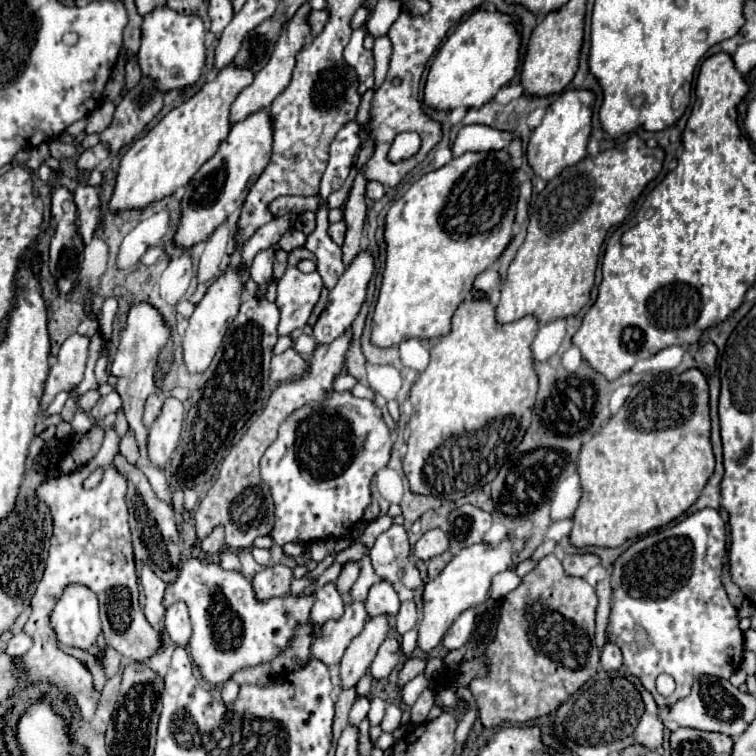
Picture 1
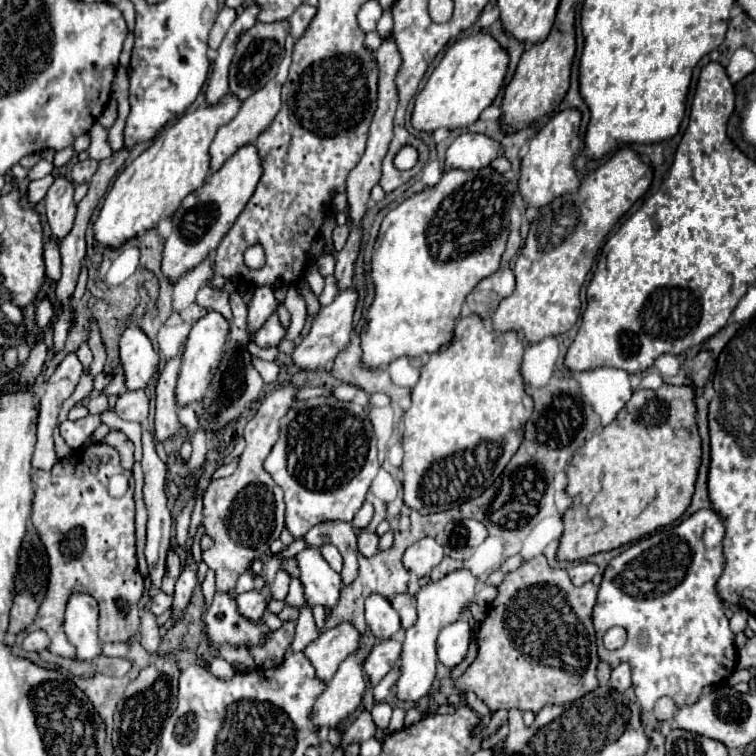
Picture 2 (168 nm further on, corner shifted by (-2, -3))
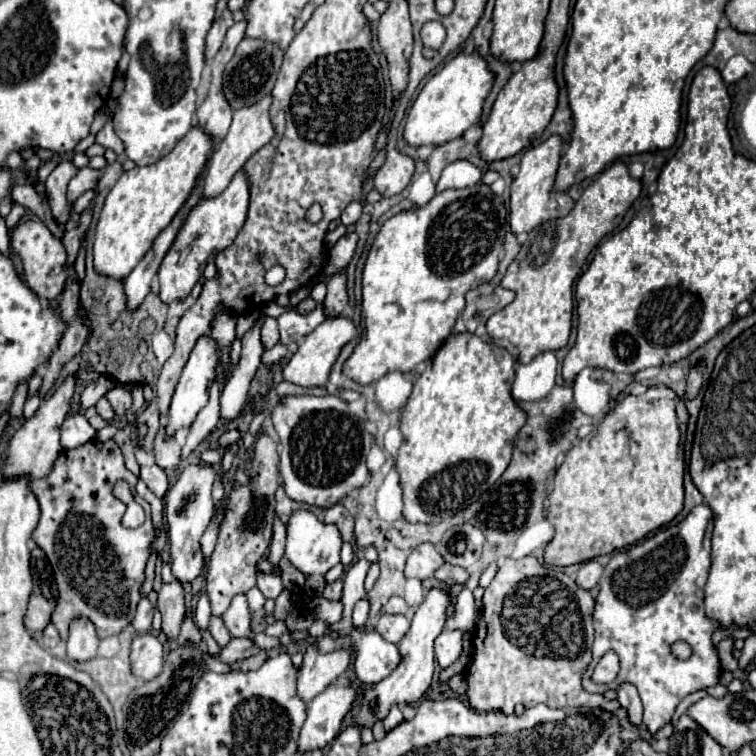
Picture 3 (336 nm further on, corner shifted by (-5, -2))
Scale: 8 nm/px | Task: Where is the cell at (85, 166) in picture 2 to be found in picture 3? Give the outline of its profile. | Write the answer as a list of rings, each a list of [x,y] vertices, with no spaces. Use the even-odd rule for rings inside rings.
[[[80,168],[78,174],[70,180],[68,184],[68,192],[66,192],[66,198],[70,204],[76,202],[78,196],[82,196],[86,190],[94,190],[98,186],[98,180],[100,180],[100,172],[98,170],[92,170],[92,168]]]

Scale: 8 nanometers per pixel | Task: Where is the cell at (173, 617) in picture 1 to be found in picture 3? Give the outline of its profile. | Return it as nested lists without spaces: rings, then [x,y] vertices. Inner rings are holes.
[[[190,464],[182,470],[176,484],[168,488],[164,496],[164,514],[168,520],[168,540],[170,540],[170,562],[172,562],[172,574],[180,582],[192,582],[200,570],[202,570],[202,552],[200,552],[200,536],[204,534],[212,514],[214,514],[214,502],[212,502],[212,484],[216,480],[216,470],[210,464]]]

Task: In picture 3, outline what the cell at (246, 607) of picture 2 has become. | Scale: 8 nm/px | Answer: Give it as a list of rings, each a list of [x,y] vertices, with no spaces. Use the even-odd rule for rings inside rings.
[[[238,594],[232,598],[228,610],[222,614],[224,626],[228,628],[232,638],[242,638],[248,636],[250,632],[250,610],[244,594]]]

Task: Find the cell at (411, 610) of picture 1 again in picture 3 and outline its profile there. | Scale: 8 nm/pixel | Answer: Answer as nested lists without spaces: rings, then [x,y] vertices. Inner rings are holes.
[[[392,596],[390,602],[382,608],[384,614],[404,614],[406,612],[406,602],[400,596]]]

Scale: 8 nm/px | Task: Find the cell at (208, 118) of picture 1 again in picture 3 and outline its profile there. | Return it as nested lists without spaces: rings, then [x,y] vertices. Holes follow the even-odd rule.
[[[196,126],[178,146],[152,166],[136,166],[120,176],[106,196],[94,238],[94,270],[100,276],[124,280],[140,258],[152,248],[154,238],[172,222],[180,206],[198,182],[198,176],[212,154],[210,138]]]

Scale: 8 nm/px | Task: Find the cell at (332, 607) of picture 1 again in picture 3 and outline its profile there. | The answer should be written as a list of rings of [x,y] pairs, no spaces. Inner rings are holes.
[[[302,508],[302,510],[294,510],[288,518],[286,524],[286,558],[306,576],[306,594],[310,598],[314,596],[322,596],[322,590],[326,586],[324,582],[324,574],[340,562],[340,546],[342,546],[342,538],[340,532],[336,528],[336,524],[326,524],[322,522],[312,510]]]

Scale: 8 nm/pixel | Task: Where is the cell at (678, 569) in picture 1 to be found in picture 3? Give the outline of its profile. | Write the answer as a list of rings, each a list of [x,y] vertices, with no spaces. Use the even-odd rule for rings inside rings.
[[[706,504],[694,506],[690,514],[676,526],[662,528],[654,536],[638,542],[636,546],[614,554],[600,578],[600,594],[596,598],[594,608],[596,638],[592,646],[592,662],[588,664],[582,676],[582,686],[586,692],[598,692],[594,690],[598,686],[592,684],[590,680],[592,670],[606,654],[606,650],[614,650],[620,658],[620,672],[618,678],[606,686],[606,690],[618,690],[622,682],[634,684],[644,704],[644,726],[652,736],[664,724],[670,722],[682,698],[718,684],[722,672],[718,666],[718,652],[712,646],[712,634],[718,630],[718,622],[708,620],[702,606],[702,590],[710,570],[710,536],[712,536],[712,510],[708,510]],[[676,640],[684,640],[692,646],[694,654],[688,660],[678,660],[670,654],[670,646]]]

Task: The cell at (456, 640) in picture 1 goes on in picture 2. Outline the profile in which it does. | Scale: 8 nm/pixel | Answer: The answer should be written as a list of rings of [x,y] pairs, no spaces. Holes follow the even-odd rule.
[[[459,619],[445,627],[437,639],[437,657],[443,665],[455,667],[463,661],[471,641],[471,627],[465,619]]]

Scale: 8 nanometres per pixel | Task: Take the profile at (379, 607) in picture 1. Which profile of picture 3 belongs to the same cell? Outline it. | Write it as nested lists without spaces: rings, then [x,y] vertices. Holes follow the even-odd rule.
[[[382,614],[378,620],[378,626],[376,626],[376,630],[382,634],[382,638],[392,644],[398,644],[404,638],[404,634],[408,632],[408,628],[410,628],[410,620],[402,614]]]

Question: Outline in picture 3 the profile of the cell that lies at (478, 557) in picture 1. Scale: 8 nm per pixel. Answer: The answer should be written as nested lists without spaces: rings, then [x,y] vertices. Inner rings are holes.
[[[432,588],[428,592],[426,600],[420,604],[420,608],[416,610],[416,614],[412,618],[412,626],[408,630],[408,634],[398,644],[398,650],[400,650],[400,656],[402,656],[400,664],[384,680],[376,682],[376,684],[372,684],[370,688],[364,690],[360,704],[358,704],[358,710],[354,712],[350,724],[358,726],[358,728],[372,728],[374,722],[384,720],[388,716],[392,706],[414,704],[424,696],[424,692],[428,690],[432,676],[434,676],[434,646],[432,644],[444,628],[448,606],[450,606],[450,596],[444,590]]]

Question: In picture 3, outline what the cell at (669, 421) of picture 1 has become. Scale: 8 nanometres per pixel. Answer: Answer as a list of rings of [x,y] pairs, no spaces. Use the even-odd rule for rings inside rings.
[[[650,386],[644,394],[630,394],[618,402],[596,430],[566,452],[566,460],[558,466],[552,492],[548,494],[546,518],[554,526],[554,538],[544,550],[546,564],[572,566],[632,546],[646,534],[668,524],[682,510],[684,452],[680,450],[680,436],[686,430],[686,420],[688,414],[684,402],[674,390],[666,386]]]

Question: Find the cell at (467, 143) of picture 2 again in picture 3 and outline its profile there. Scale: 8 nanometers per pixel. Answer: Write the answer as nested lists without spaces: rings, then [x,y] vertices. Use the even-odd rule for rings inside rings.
[[[452,162],[452,166],[446,166],[438,184],[436,184],[436,192],[444,192],[448,188],[468,188],[478,184],[482,178],[482,172],[472,166],[470,162]]]

